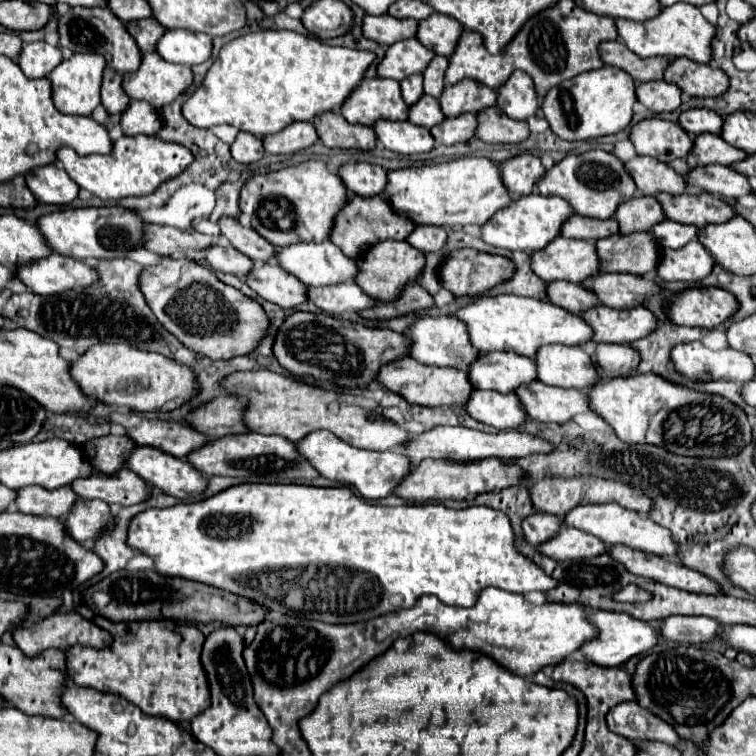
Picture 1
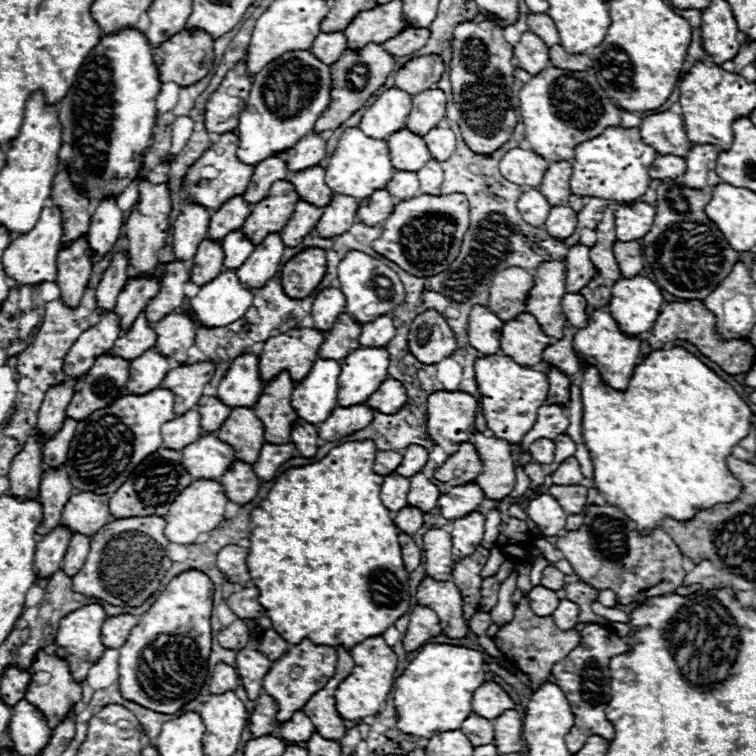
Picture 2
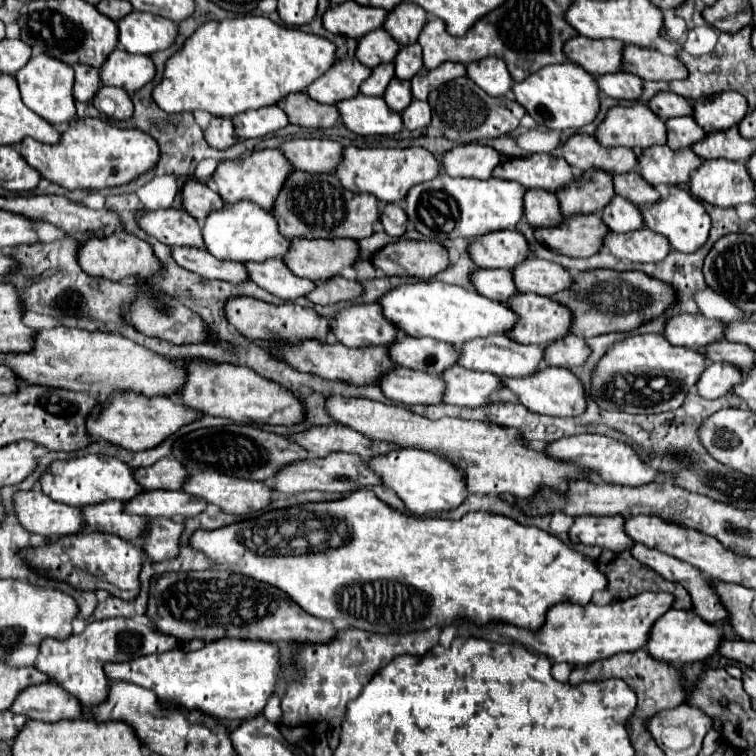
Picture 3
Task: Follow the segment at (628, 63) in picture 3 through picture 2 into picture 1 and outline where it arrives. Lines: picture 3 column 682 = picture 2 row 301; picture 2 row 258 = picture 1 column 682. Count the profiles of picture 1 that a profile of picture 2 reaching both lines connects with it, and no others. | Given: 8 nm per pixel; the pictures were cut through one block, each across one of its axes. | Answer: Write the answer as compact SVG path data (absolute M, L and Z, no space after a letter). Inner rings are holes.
M674 58L664 70L664 80L676 84L688 96L720 96L728 88L728 76L710 64L690 62L690 58Z

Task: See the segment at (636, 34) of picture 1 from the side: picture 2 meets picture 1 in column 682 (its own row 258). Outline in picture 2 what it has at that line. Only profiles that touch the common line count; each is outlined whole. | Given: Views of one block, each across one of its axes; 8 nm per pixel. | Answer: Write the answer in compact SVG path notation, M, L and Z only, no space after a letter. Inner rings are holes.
M44 208L38 224L26 232L16 236L4 252L4 268L6 274L12 276L18 284L40 284L46 280L56 280L56 258L64 248L62 242L62 212L60 208Z

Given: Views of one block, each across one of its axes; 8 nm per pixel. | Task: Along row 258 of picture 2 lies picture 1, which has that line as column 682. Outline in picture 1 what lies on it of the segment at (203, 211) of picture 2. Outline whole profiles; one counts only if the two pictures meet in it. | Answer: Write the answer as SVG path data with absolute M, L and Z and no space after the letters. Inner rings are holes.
M636 156L624 162L630 178L634 178L638 192L644 196L654 196L656 192L682 194L686 190L684 176L676 174L668 164L658 162L650 156Z

